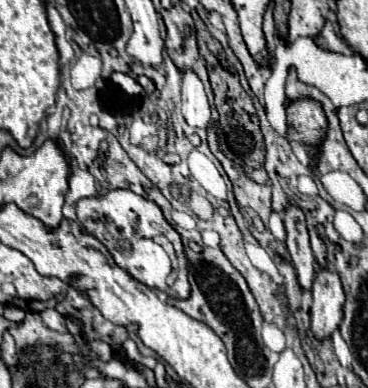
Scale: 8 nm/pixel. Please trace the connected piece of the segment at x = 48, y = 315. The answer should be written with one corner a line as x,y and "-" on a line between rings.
45,309
40,312
43,323
50,329
58,332
66,332
64,317
55,309

